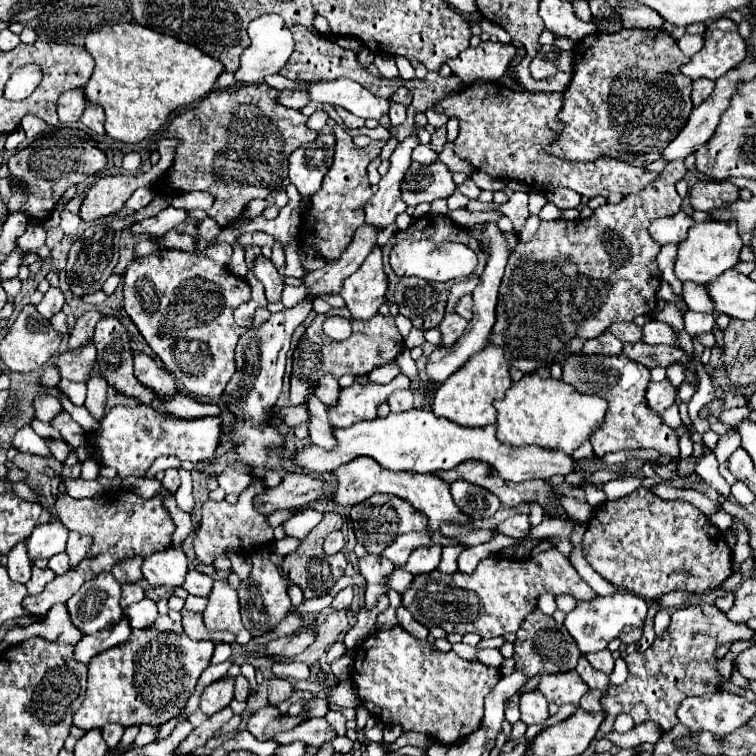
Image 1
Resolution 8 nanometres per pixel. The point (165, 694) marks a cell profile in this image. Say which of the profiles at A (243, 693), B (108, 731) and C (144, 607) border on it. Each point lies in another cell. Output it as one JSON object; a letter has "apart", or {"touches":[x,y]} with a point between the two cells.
{"A":"apart","B":{"touches":[113,723]},"C":{"touches":[147,627]}}

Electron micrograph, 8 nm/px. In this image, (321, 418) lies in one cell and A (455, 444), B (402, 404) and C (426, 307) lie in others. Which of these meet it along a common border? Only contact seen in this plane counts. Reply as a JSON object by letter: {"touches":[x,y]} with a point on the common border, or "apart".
{"A":{"touches":[323,447]},"B":"apart","C":"apart"}

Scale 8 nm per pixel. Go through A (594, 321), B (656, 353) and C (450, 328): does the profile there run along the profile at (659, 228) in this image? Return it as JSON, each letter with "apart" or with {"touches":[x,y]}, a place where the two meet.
{"A":{"touches":[658,218]},"B":"apart","C":"apart"}

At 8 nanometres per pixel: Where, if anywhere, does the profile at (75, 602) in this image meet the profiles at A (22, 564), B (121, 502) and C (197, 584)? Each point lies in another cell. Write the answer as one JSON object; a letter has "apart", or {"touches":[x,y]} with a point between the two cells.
{"A":"apart","B":{"touches":[85,583]},"C":"apart"}

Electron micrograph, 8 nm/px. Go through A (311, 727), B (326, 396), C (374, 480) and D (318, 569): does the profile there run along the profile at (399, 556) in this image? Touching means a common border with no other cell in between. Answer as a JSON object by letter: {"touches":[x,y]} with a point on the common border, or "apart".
{"A":"apart","B":"apart","C":{"touches":[431,534]},"D":"apart"}

